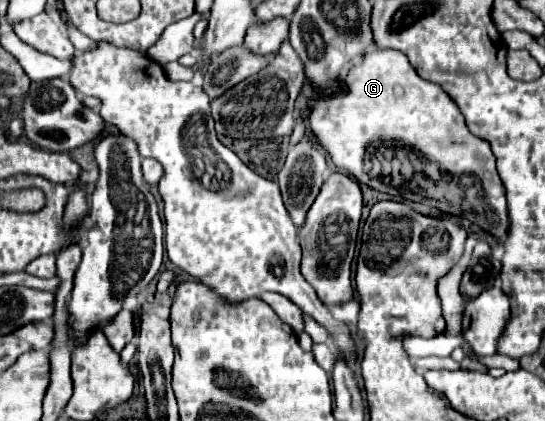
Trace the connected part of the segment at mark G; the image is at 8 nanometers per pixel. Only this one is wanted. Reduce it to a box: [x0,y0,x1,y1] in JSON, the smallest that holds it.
[308,49,506,237]

